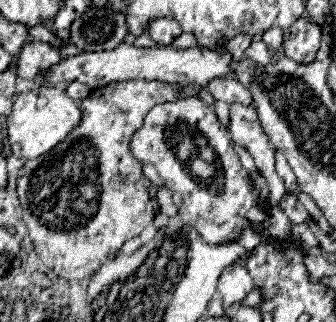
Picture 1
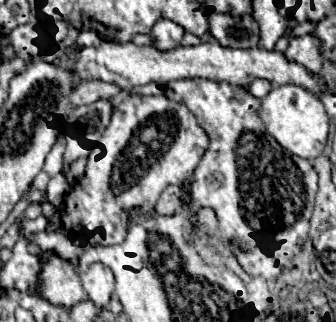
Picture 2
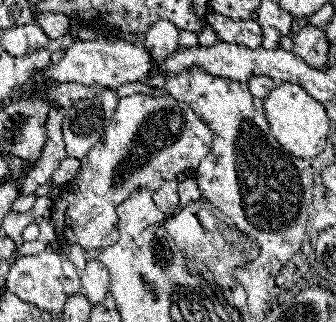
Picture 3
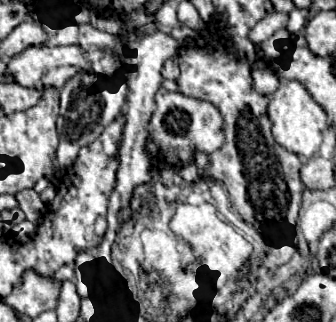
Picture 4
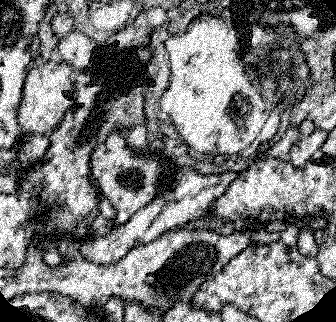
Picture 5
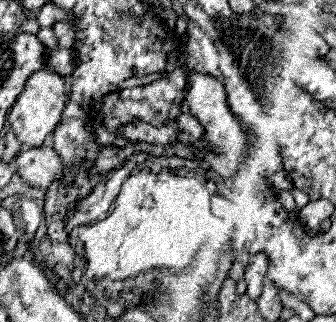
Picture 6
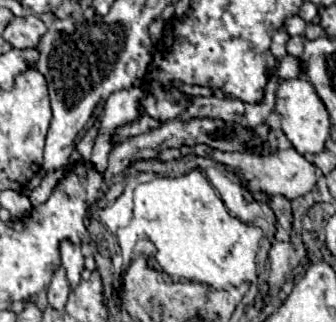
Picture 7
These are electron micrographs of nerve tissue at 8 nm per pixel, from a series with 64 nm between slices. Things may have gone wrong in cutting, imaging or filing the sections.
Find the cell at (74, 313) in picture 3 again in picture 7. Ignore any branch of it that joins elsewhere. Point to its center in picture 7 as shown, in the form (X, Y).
(59, 291)

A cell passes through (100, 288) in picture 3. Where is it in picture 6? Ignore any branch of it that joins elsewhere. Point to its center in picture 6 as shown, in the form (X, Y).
(255, 270)

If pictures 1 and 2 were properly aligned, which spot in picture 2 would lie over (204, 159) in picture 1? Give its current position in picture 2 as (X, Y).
(131, 159)

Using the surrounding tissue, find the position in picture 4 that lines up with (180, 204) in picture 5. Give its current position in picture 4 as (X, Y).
(129, 140)

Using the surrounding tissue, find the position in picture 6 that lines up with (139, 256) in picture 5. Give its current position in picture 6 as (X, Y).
(219, 65)

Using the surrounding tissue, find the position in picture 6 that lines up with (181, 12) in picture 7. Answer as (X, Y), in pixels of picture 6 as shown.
(158, 3)

